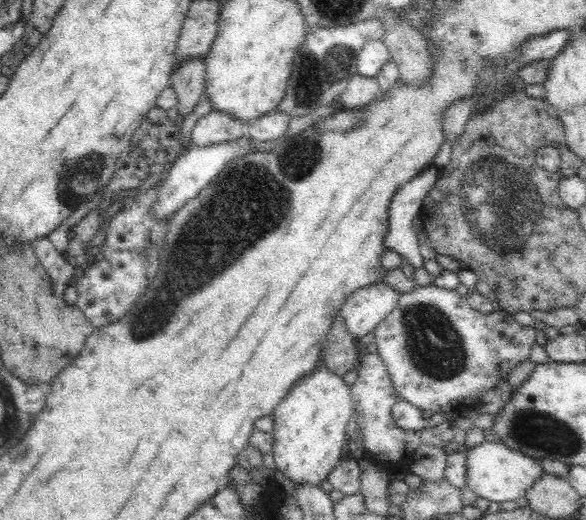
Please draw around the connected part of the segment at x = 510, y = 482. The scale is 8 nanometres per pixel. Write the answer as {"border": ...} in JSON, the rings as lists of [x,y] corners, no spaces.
{"border":[[[484,440],[465,453],[466,485],[477,497],[498,504],[502,501],[522,502],[527,489],[544,473],[541,464],[527,454],[509,449],[504,443]]]}

